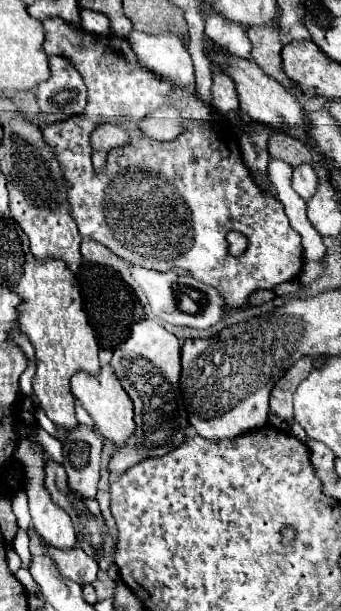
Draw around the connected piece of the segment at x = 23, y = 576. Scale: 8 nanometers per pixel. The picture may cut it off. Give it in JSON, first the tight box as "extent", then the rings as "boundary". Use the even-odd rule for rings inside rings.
{"extent":[16,569,40,595],"boundary":[[[18,569],[18,573],[16,573],[16,579],[26,587],[26,591],[30,591],[32,595],[40,595],[40,589],[38,589],[38,585],[34,583],[34,579],[32,579],[32,575],[26,571],[26,569]]]}

